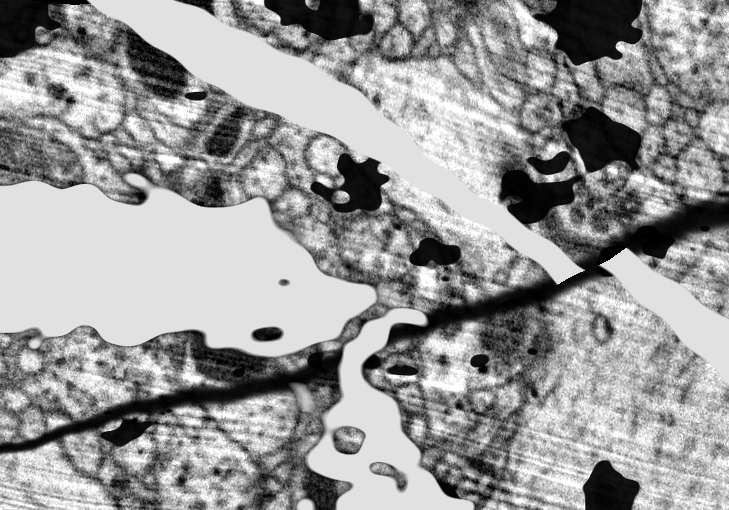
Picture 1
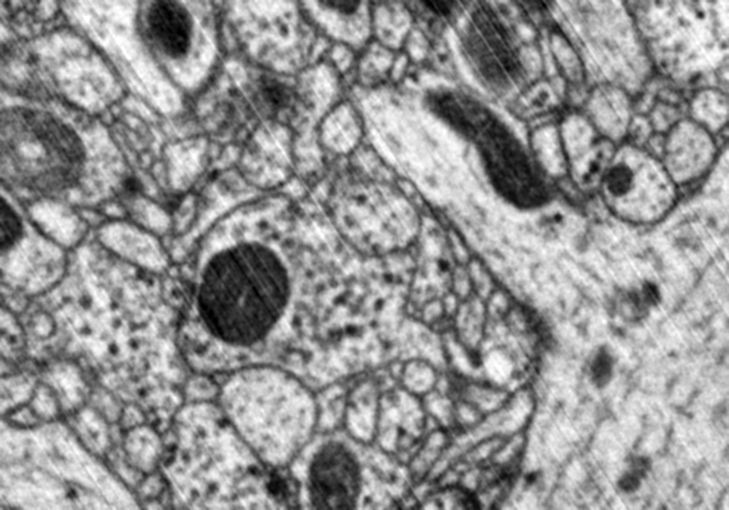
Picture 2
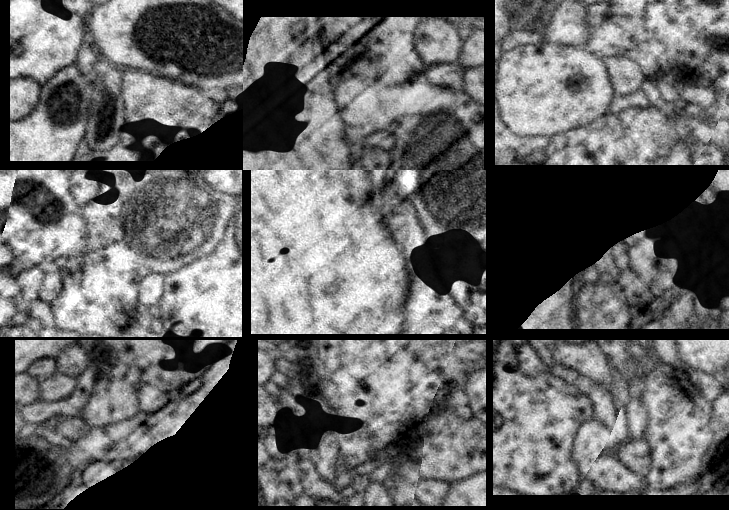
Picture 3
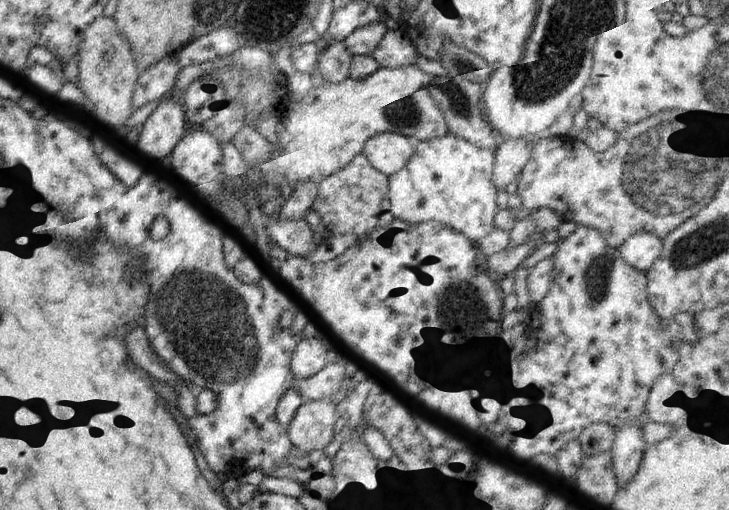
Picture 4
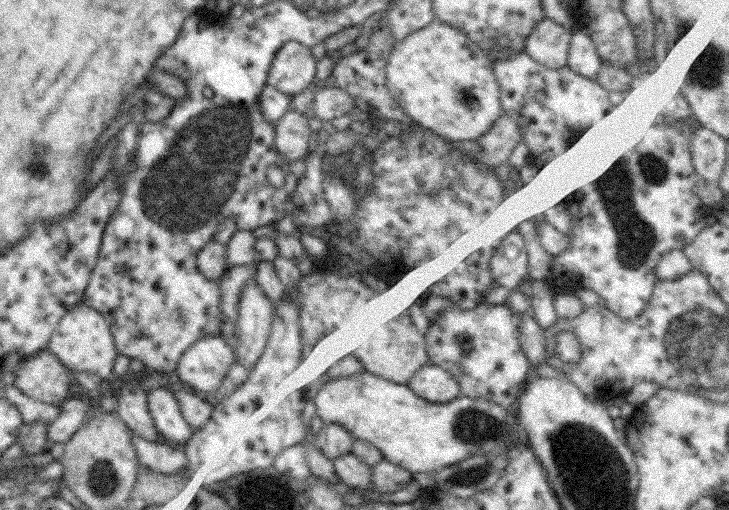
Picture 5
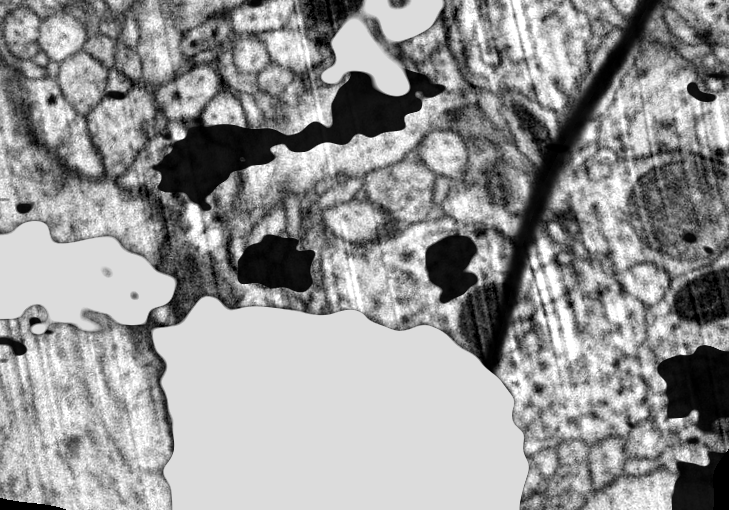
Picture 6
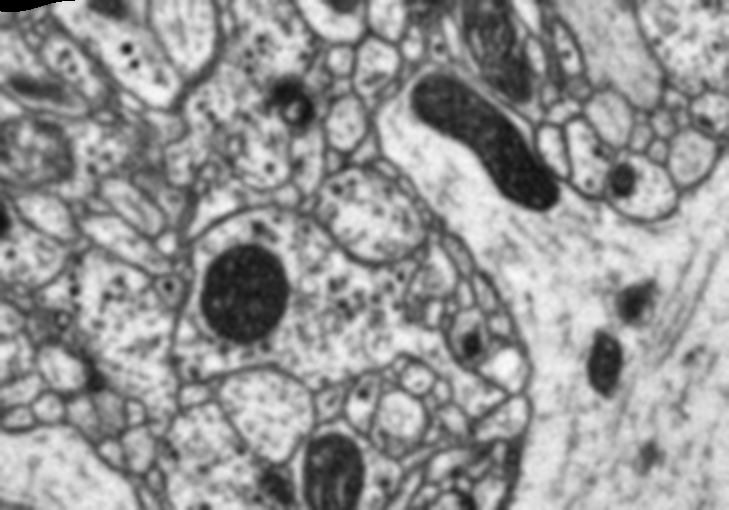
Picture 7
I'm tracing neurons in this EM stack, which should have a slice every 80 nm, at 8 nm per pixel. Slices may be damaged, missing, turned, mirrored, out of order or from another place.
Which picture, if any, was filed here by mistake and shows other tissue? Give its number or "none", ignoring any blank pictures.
none

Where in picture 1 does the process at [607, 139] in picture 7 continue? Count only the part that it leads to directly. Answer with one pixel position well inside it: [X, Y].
[624, 118]

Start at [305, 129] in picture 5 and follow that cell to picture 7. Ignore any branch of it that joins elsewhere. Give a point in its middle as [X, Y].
[417, 378]

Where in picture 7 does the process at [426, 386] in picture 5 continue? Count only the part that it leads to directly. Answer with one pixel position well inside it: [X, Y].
[350, 118]

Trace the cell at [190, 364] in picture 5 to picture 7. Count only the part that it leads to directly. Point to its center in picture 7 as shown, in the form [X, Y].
[551, 141]

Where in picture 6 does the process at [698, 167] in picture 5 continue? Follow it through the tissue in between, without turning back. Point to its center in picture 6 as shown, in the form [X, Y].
[644, 440]

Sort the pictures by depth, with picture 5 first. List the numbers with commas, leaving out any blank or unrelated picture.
5, 3, 4, 6, 1, 2, 7

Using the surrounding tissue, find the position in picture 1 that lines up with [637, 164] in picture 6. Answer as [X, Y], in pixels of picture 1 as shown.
[83, 141]

